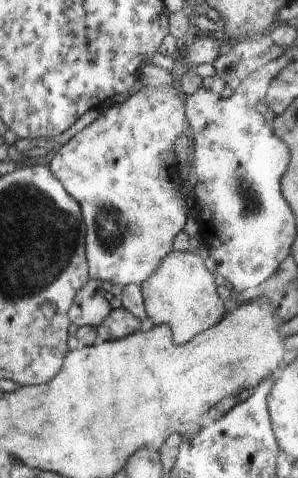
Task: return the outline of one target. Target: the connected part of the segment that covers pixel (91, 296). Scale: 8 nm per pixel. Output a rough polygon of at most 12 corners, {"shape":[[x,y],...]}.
{"shape":[[92,280],[73,300],[69,315],[80,326],[97,328],[115,300],[110,286]]}

